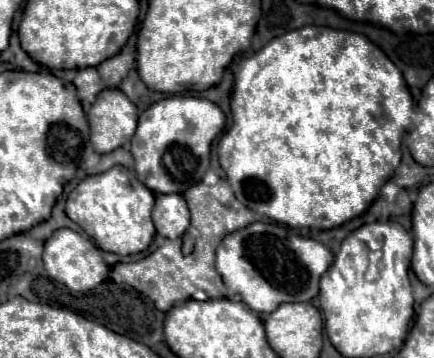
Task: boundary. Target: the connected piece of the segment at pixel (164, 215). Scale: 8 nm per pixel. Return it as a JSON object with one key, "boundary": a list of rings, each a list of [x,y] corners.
{"boundary":[[[156,194],[152,212],[156,232],[166,238],[178,238],[190,226],[190,212],[182,194]]]}

